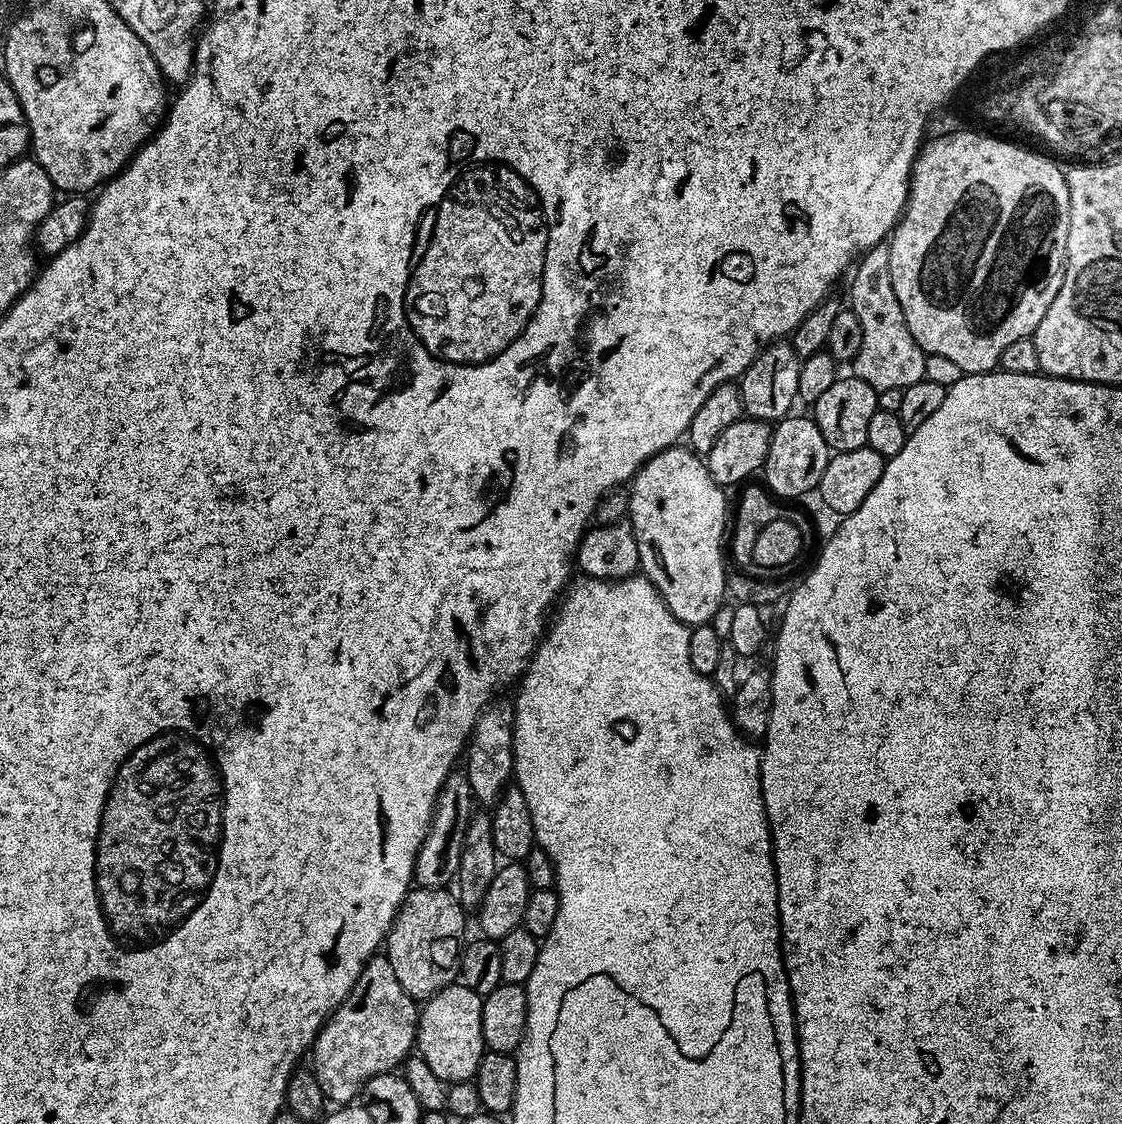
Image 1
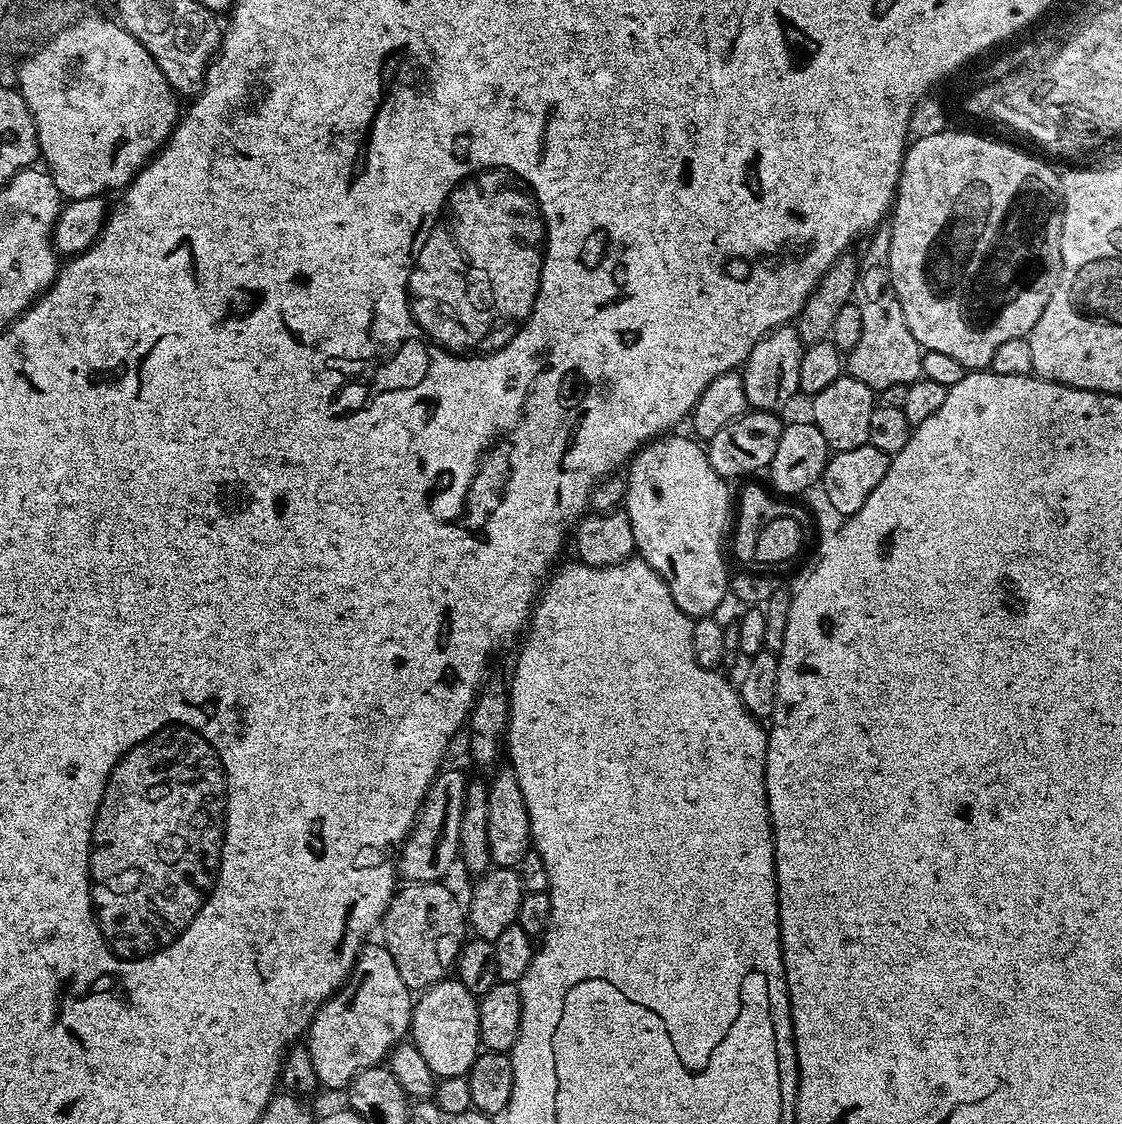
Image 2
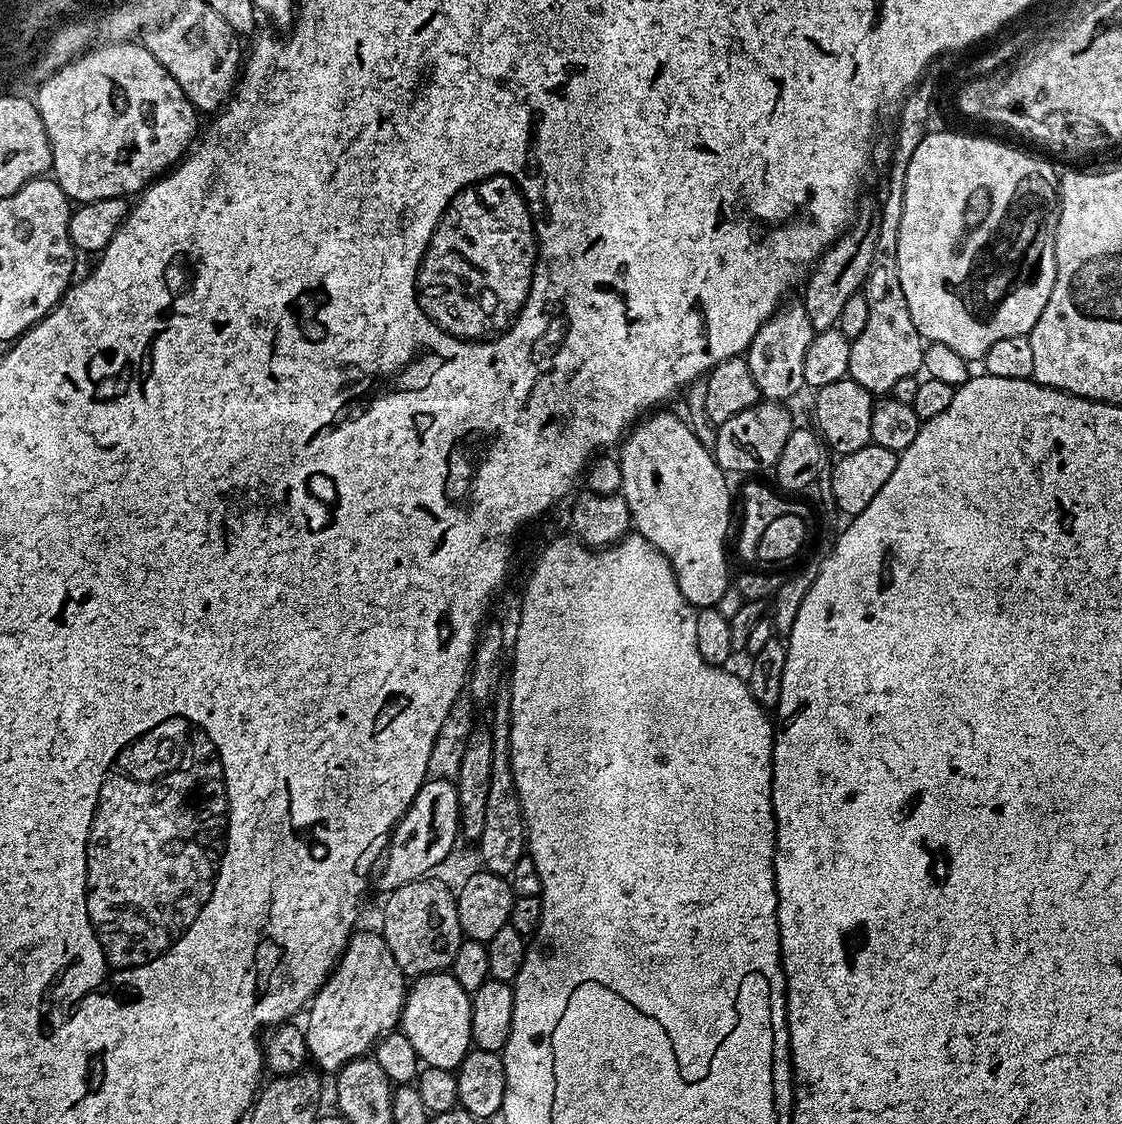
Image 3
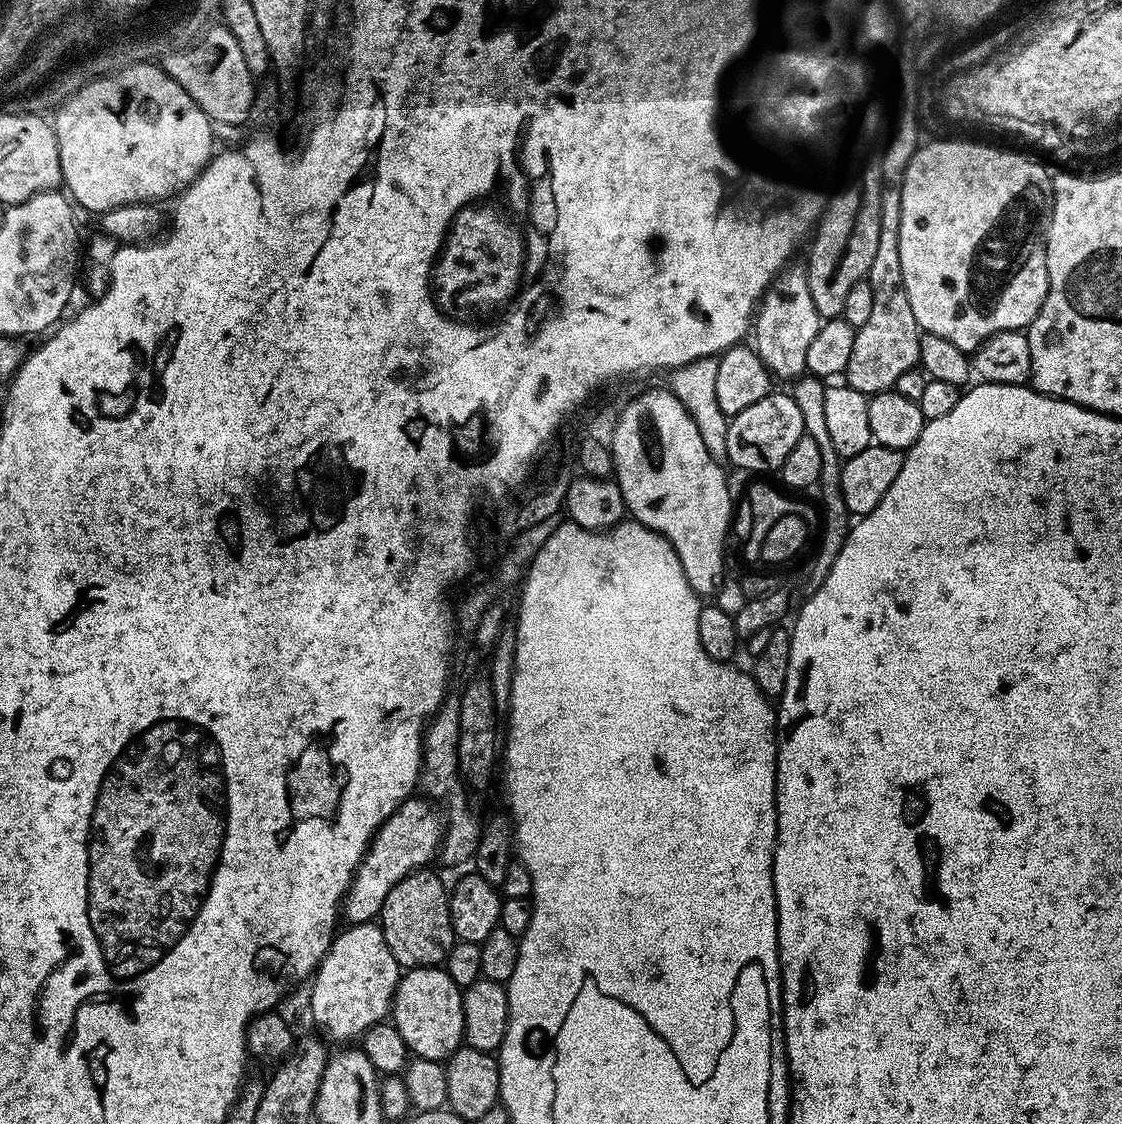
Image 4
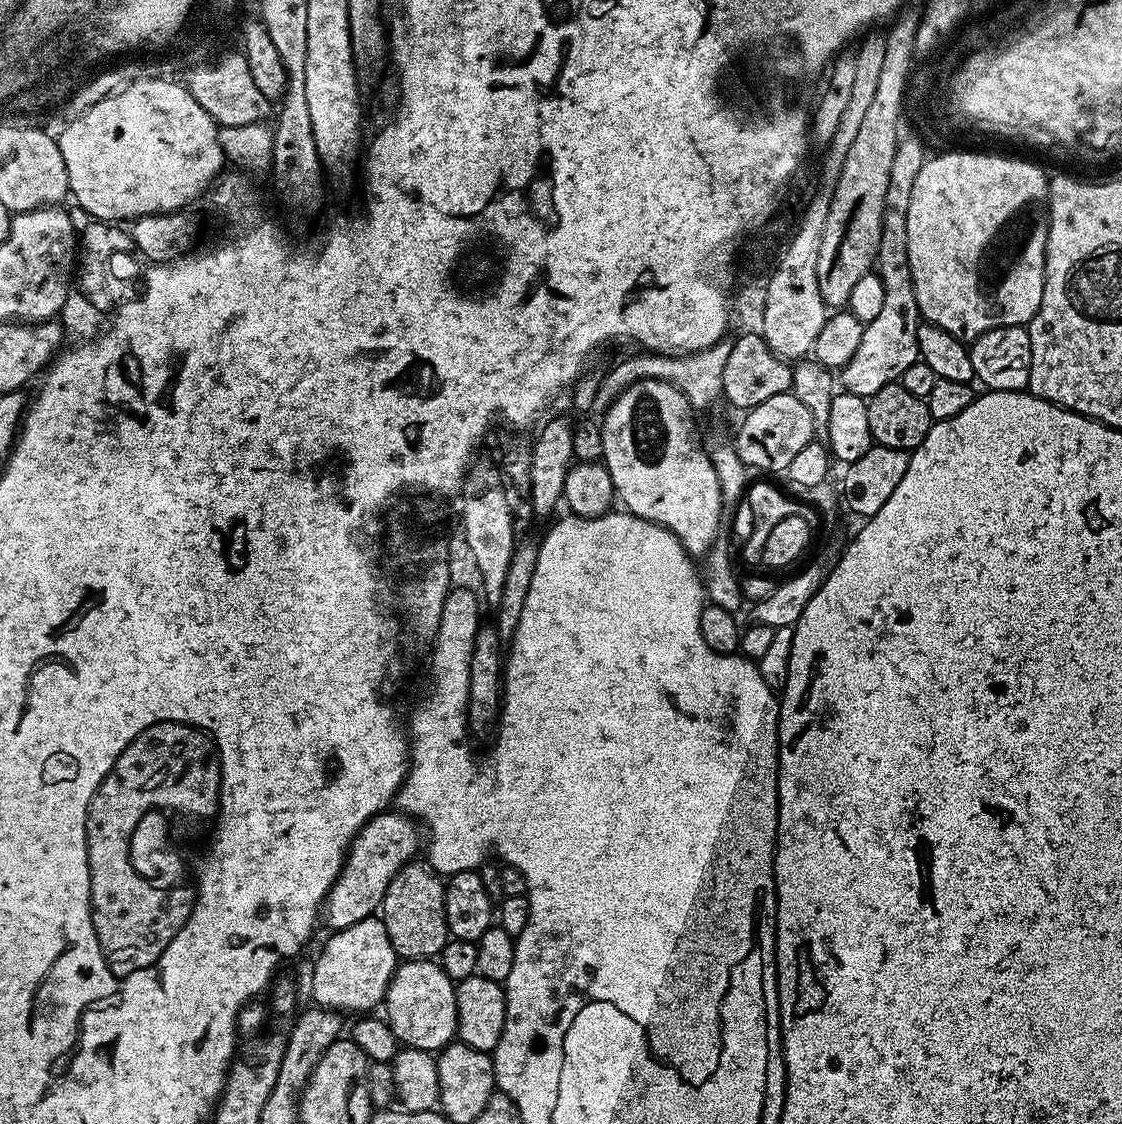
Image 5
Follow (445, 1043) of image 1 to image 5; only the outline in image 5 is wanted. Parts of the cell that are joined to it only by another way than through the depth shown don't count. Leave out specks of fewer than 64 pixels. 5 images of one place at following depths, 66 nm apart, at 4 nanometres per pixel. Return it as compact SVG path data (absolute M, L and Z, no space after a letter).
M435 959L397 963L382 1008L388 1011L386 1021L403 1047L436 1054L457 1039L456 984Z

